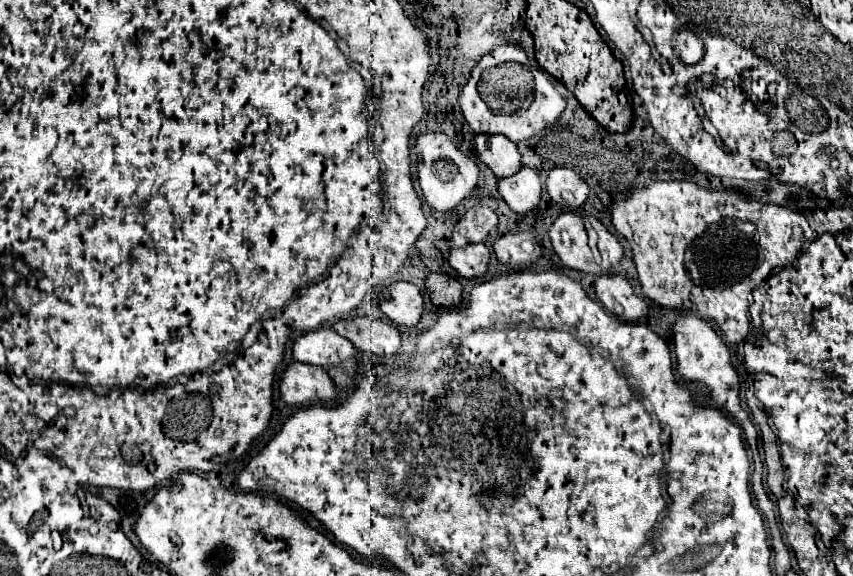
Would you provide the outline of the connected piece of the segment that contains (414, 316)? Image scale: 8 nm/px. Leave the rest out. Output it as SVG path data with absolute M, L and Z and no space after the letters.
M393 283L379 295L381 311L395 323L415 327L423 317L423 295L413 283Z

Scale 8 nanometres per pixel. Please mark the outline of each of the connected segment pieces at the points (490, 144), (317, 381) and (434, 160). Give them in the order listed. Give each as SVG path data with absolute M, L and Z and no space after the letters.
M477 135L475 151L479 161L483 161L499 179L511 177L521 169L521 153L503 135Z
M291 363L281 379L281 399L291 407L303 407L311 401L335 401L337 387L321 367Z
M445 133L419 135L417 147L419 147L419 153L423 157L423 161L419 163L417 169L419 169L419 185L421 185L425 201L435 211L455 209L477 187L479 165L471 157L467 157L457 145L453 145Z

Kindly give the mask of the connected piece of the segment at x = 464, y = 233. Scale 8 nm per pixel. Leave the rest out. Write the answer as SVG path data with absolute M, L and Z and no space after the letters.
M471 207L457 223L451 247L467 247L469 243L485 243L493 229L497 229L497 215L489 207Z

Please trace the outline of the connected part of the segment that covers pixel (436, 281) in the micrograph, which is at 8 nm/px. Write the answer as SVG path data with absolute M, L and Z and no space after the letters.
M431 273L425 281L425 291L427 291L431 303L441 309L459 307L461 299L463 299L461 283L445 273Z

